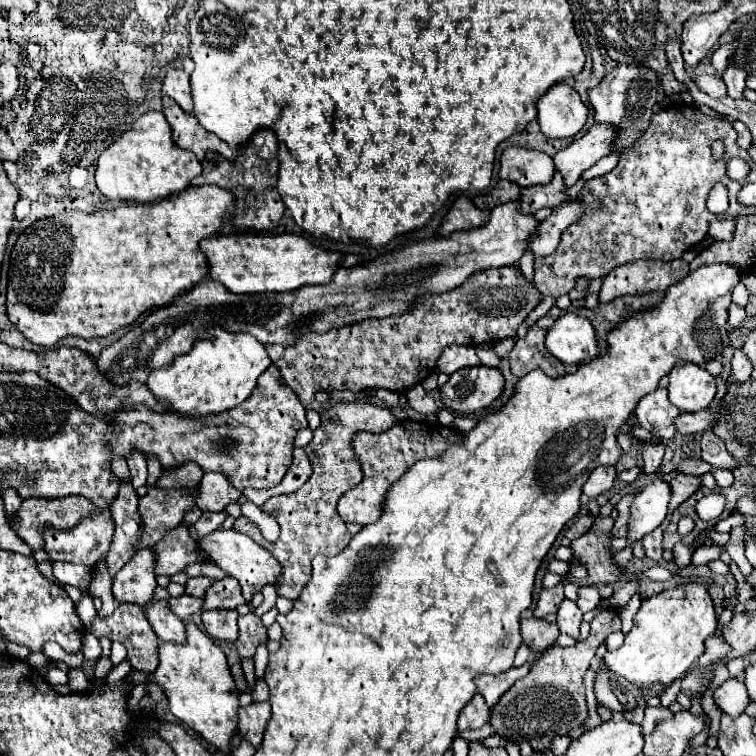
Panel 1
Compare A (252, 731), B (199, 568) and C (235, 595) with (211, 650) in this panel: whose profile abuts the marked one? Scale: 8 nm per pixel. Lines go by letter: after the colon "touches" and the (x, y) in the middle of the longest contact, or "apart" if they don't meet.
A: touches (237, 720)
B: apart
C: apart

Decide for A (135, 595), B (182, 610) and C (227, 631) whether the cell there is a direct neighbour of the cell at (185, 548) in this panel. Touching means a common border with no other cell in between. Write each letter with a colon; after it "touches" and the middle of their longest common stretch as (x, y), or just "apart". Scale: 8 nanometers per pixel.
A: touches (154, 561)
B: apart
C: apart

